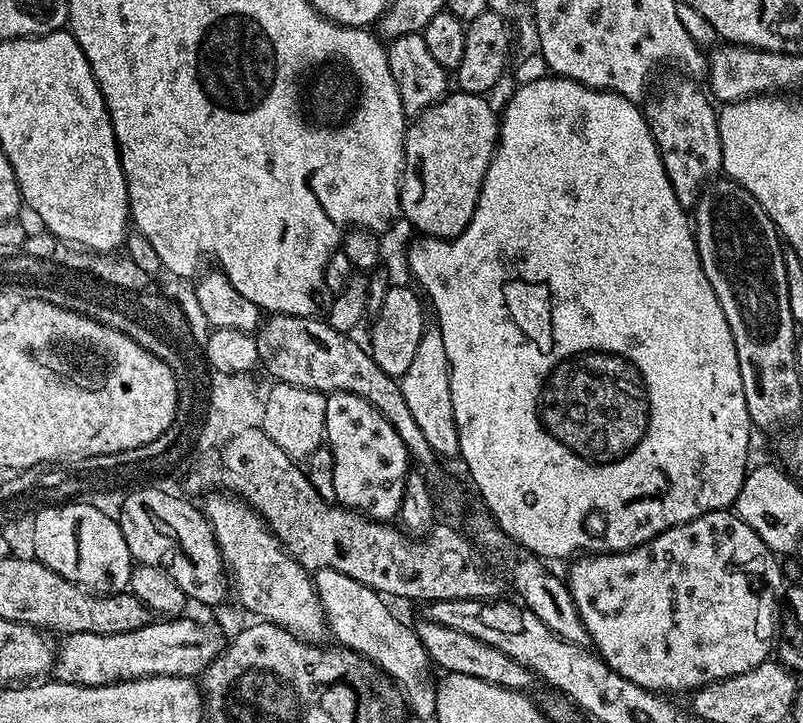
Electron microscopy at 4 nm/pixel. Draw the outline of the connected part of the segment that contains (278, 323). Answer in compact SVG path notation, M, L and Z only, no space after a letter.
M269 315L261 323L254 337L258 346L258 354L260 355L259 363L262 365L262 368L264 364L265 370L272 375L271 379L273 381L289 383L290 386L302 387L306 390L325 394L329 392L349 392L350 394L358 394L358 398L366 398L366 402L370 402L370 406L374 406L378 410L378 414L382 414L382 418L386 418L386 422L390 422L390 426L394 426L394 434L398 434L398 438L402 438L411 463L419 468L420 473L424 475L424 480L428 483L429 488L432 489L432 495L437 505L443 511L445 508L452 516L458 515L463 510L464 492L448 477L447 470L442 466L444 464L438 459L438 455L431 448L430 443L426 442L421 427L418 426L417 420L414 419L413 413L403 397L399 379L386 374L382 370L382 366L378 366L374 362L371 351L365 345L363 348L358 341L352 340L356 338L334 330L328 324L327 319L315 316Z

